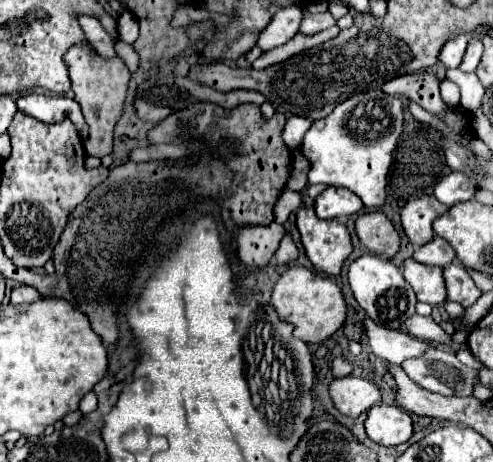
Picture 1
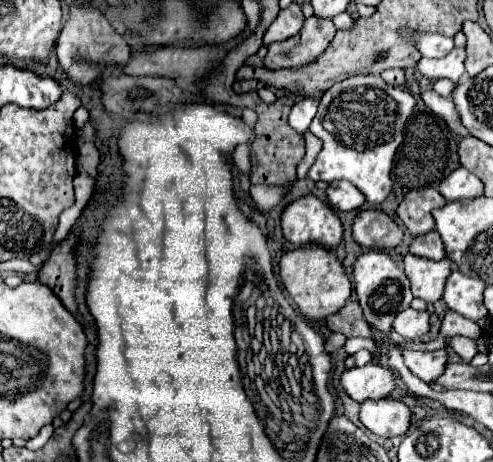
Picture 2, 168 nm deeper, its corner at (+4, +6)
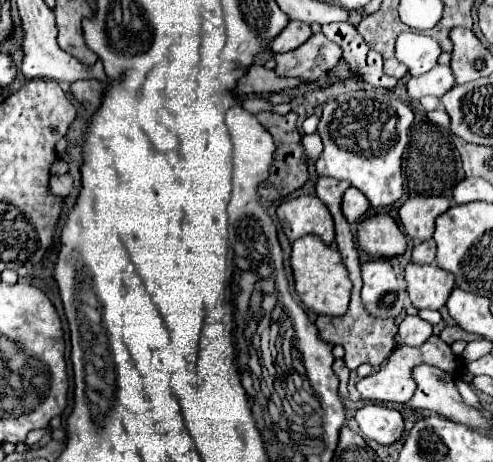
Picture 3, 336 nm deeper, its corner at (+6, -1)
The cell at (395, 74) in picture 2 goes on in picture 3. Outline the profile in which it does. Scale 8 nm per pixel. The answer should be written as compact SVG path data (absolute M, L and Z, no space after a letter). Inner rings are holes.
M350 21L326 23L322 25L322 33L342 47L342 57L350 63L352 69L360 73L364 81L368 81L372 87L394 89L396 79L382 73L382 55L366 45L362 35Z

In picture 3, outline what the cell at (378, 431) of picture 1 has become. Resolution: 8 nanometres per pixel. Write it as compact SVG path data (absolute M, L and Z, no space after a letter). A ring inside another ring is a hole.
M364 405L356 411L356 421L360 431L374 439L376 443L390 445L402 437L404 419L396 409L382 407L382 405Z

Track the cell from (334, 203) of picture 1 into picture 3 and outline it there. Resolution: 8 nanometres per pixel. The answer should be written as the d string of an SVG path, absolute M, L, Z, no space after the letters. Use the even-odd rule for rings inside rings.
M348 187L344 197L342 197L342 213L346 215L346 219L352 223L352 221L358 221L366 211L368 211L370 203L368 199L354 187Z

